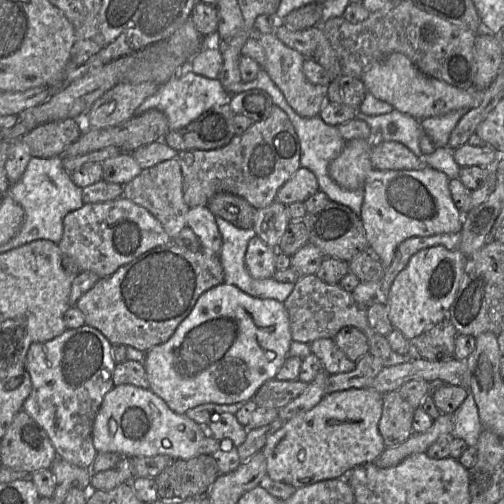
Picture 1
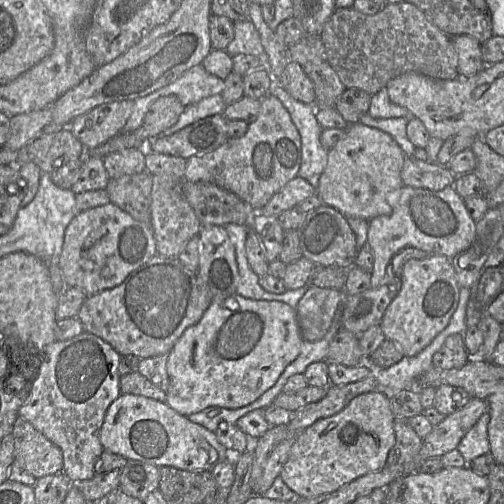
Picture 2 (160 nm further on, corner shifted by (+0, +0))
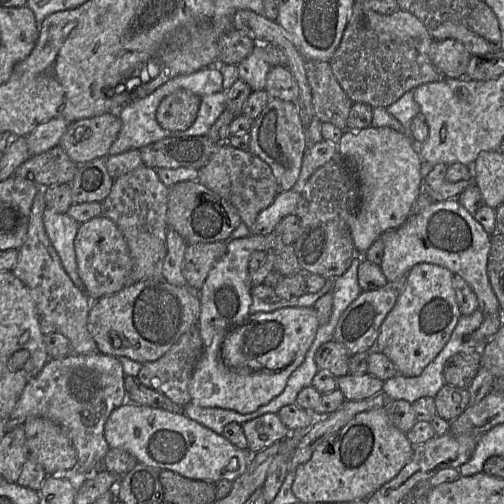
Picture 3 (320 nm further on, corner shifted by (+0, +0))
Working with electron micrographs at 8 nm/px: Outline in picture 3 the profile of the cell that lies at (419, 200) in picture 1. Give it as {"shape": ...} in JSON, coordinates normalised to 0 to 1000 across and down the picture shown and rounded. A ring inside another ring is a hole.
{"shape":[[[907,395],[859,401],[827,427],[813,425],[800,446],[760,462],[754,472],[762,486],[754,530],[770,560],[808,548],[825,524],[871,526],[925,558],[946,587],[948,615],[960,627],[992,619],[988,593],[966,546],[974,468]]]}

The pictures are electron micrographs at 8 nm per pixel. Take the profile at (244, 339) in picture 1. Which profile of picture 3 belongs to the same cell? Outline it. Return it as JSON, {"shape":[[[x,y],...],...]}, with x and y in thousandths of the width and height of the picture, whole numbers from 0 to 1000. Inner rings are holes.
{"shape":[[[562,609],[540,619],[498,621],[476,645],[458,653],[440,679],[438,673],[423,673],[421,681],[415,687],[409,687],[403,677],[405,696],[387,728],[381,752],[375,760],[375,780],[379,786],[377,800],[395,808],[435,808],[462,813],[478,821],[502,817],[518,806],[532,802],[540,792],[554,786],[562,778],[577,742],[603,716],[607,700],[619,685],[633,649],[635,643],[627,617],[621,609]]]}

